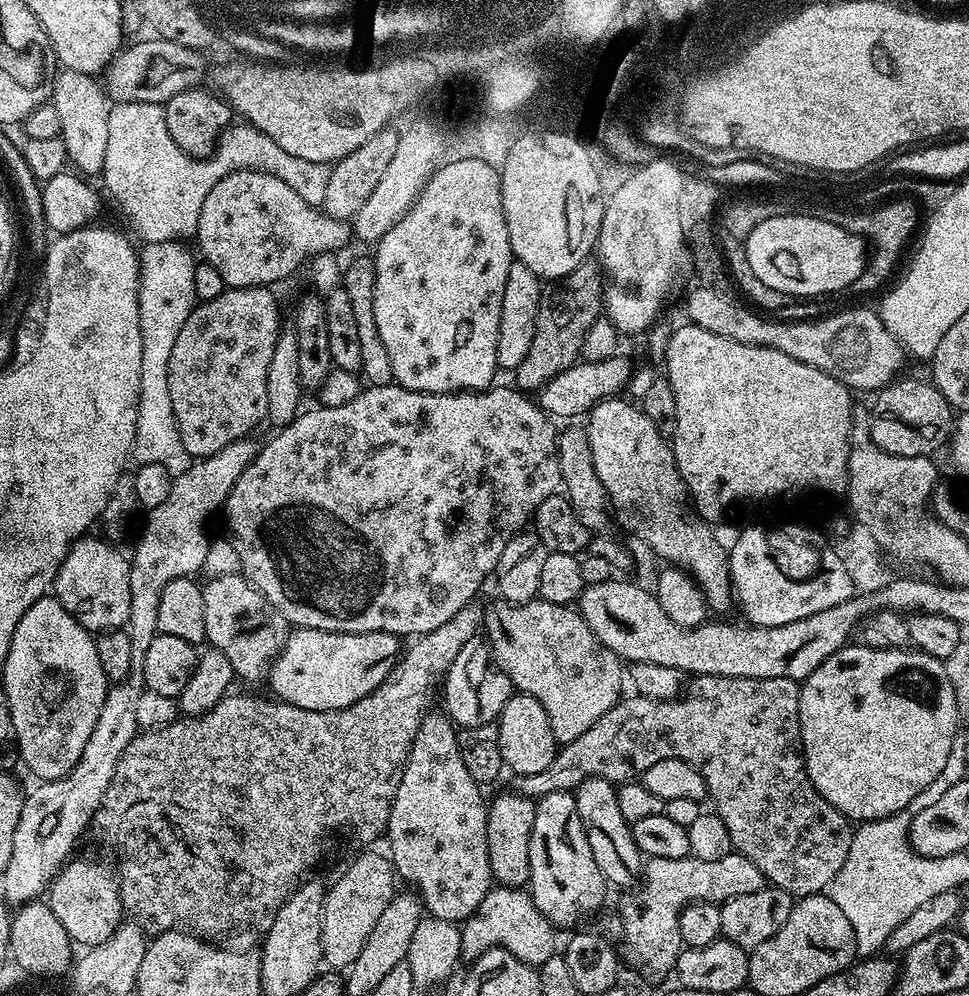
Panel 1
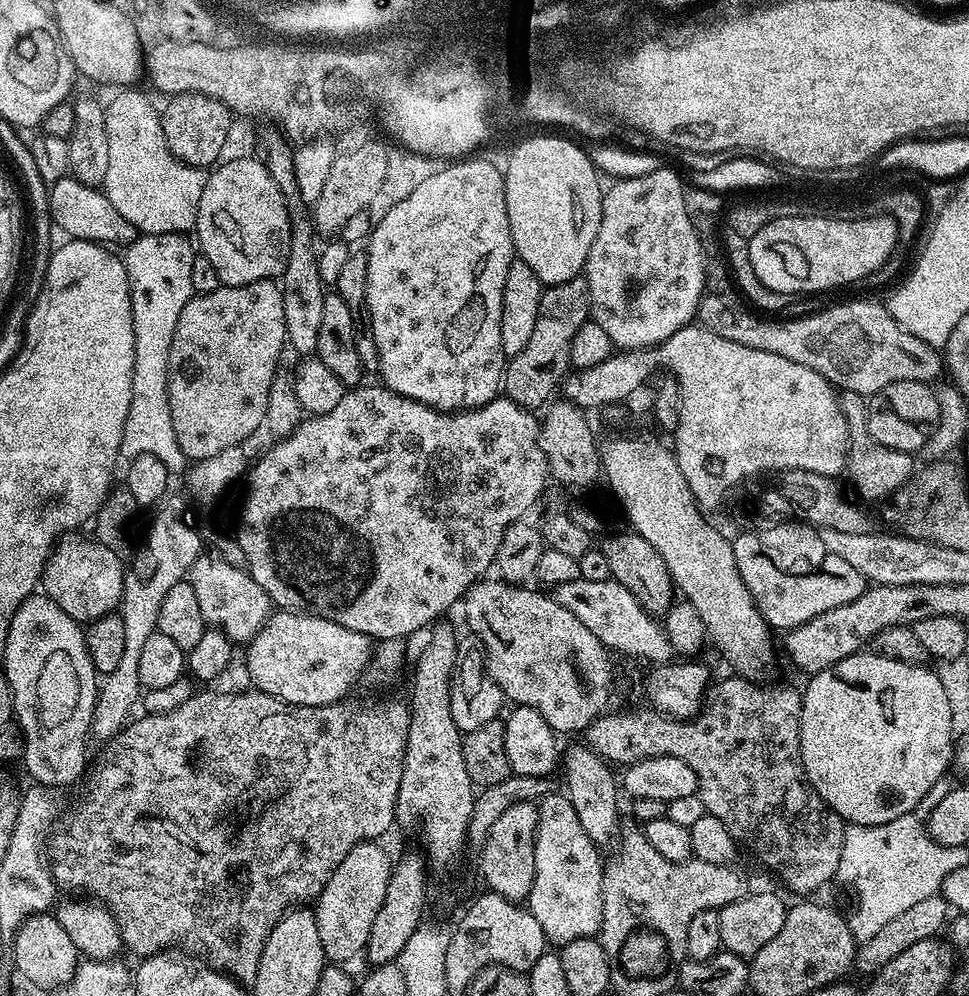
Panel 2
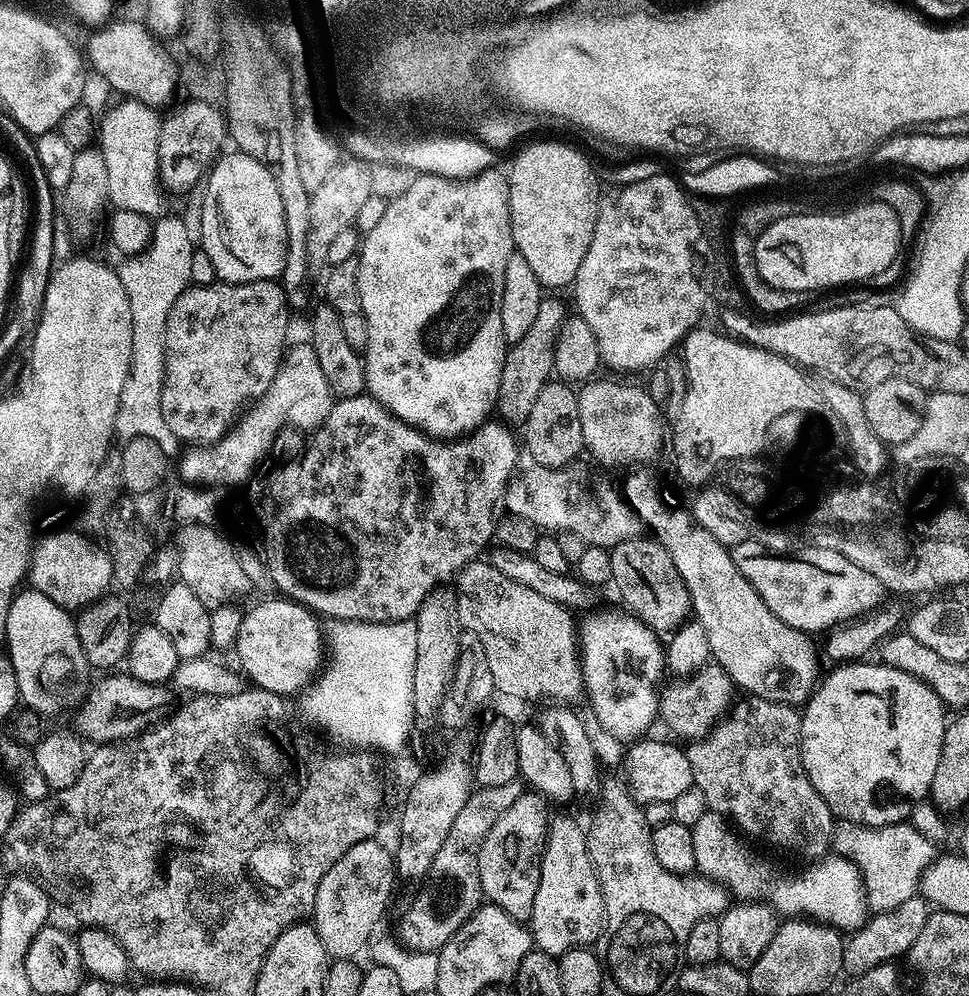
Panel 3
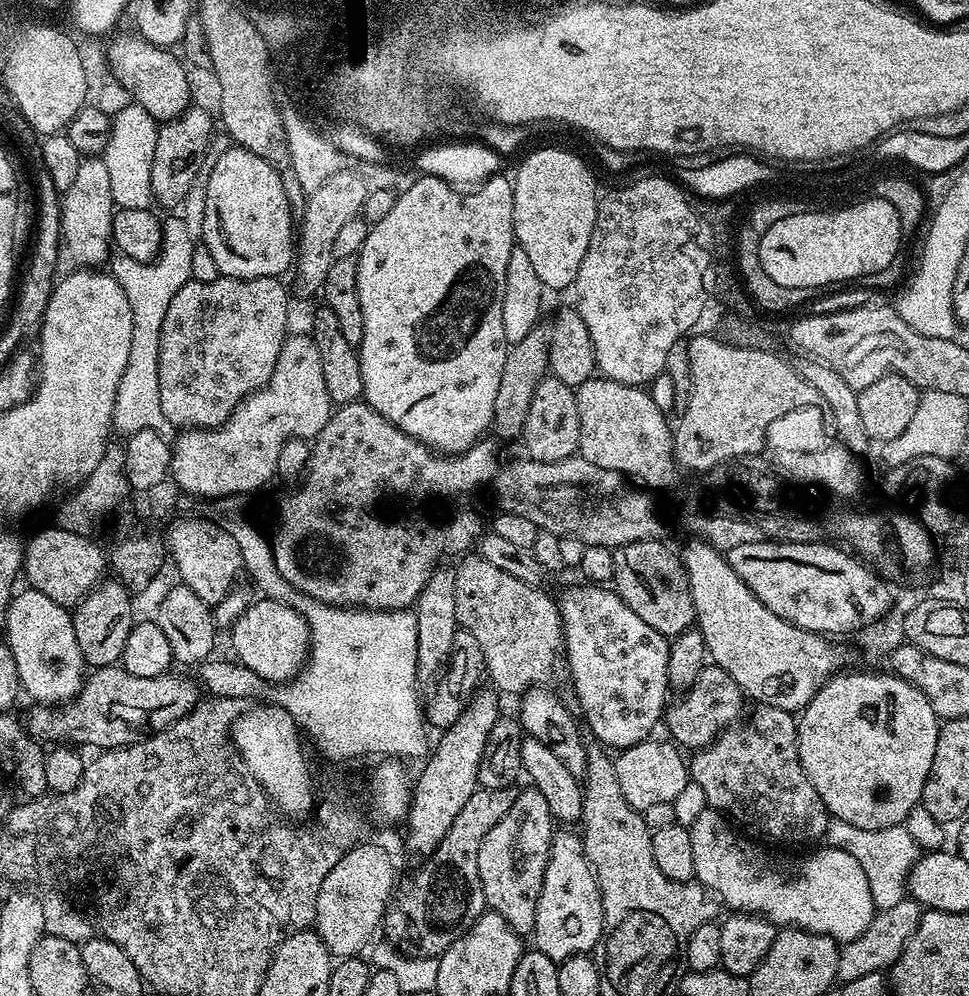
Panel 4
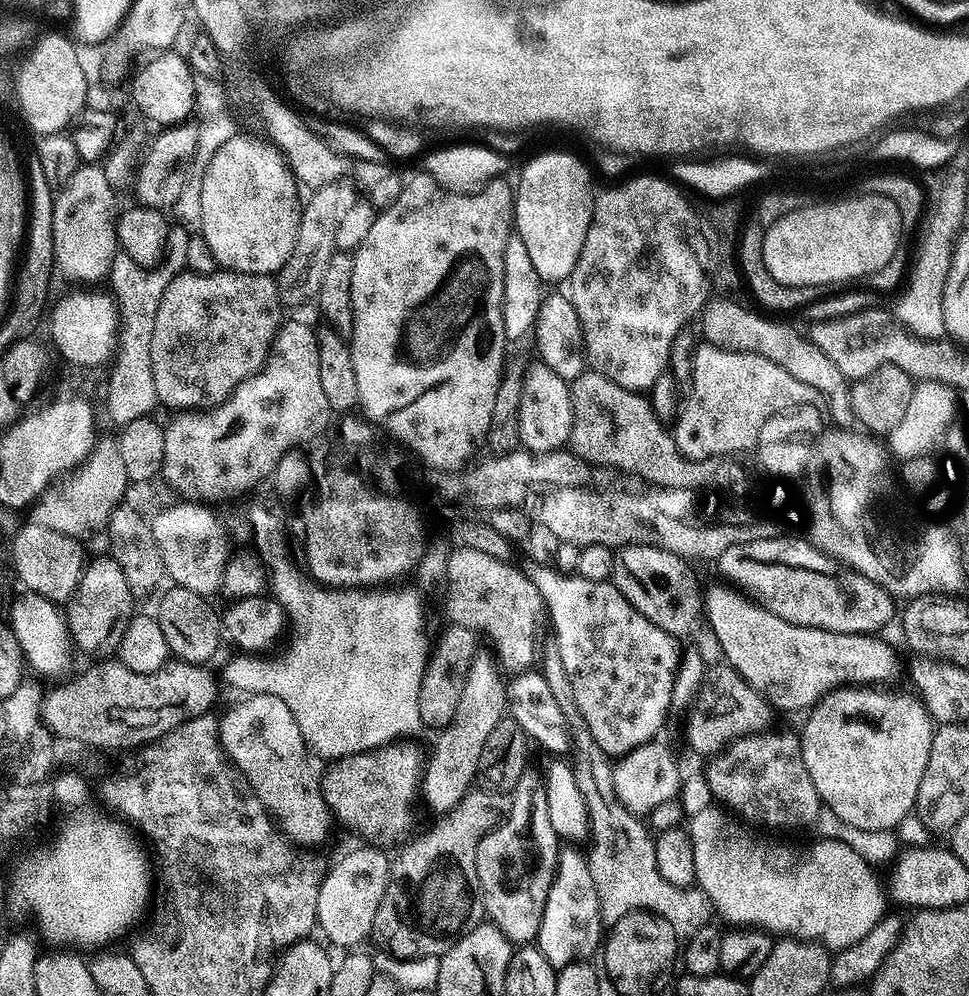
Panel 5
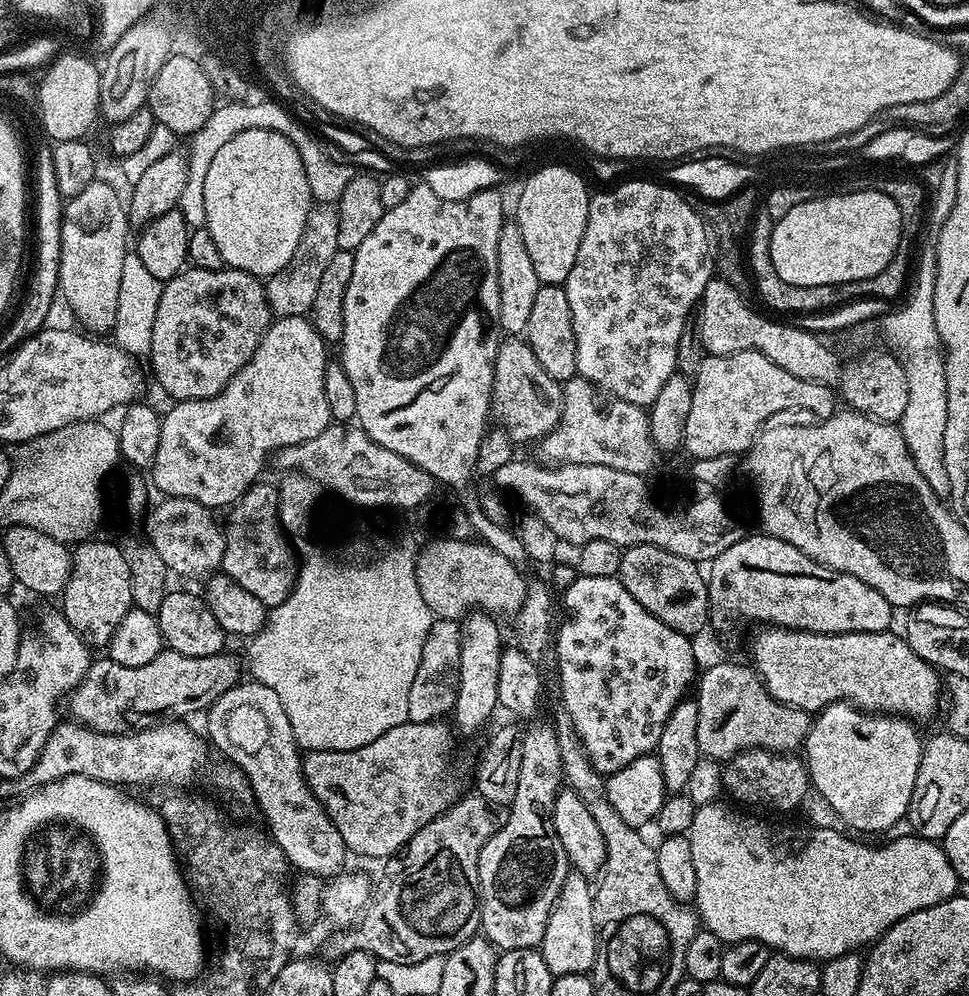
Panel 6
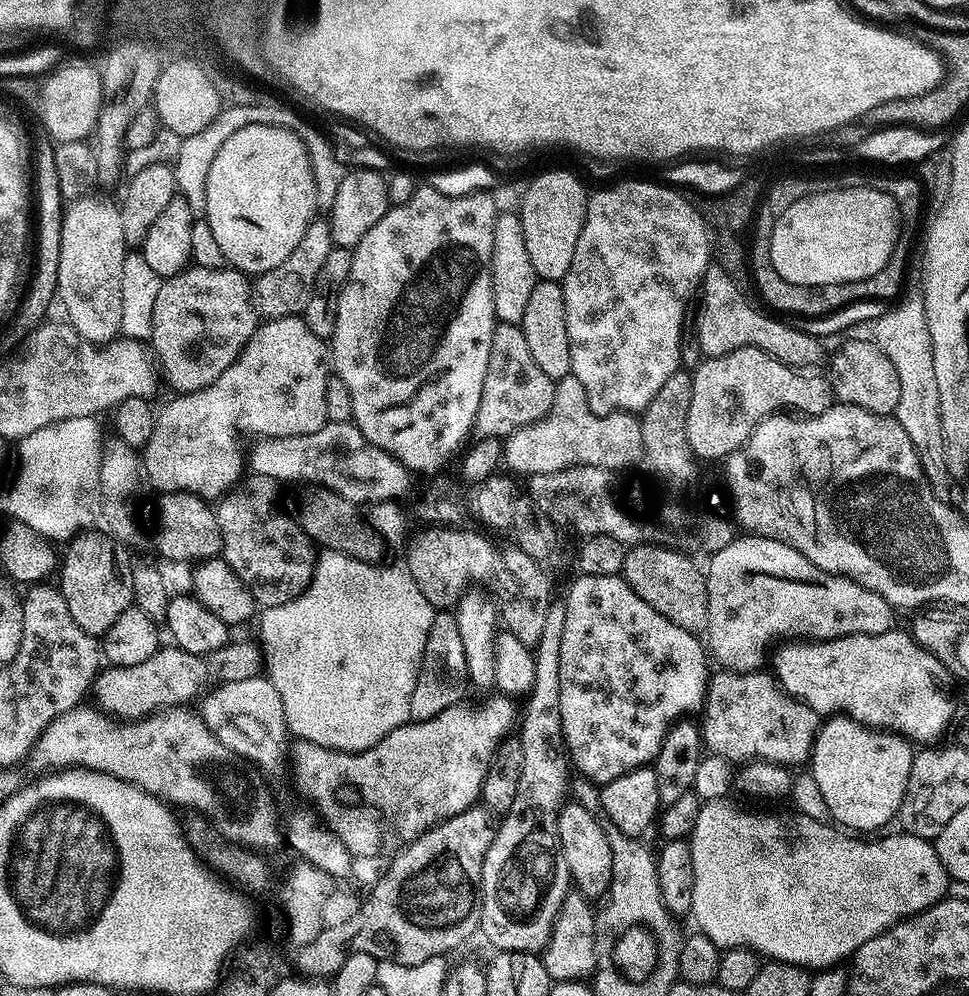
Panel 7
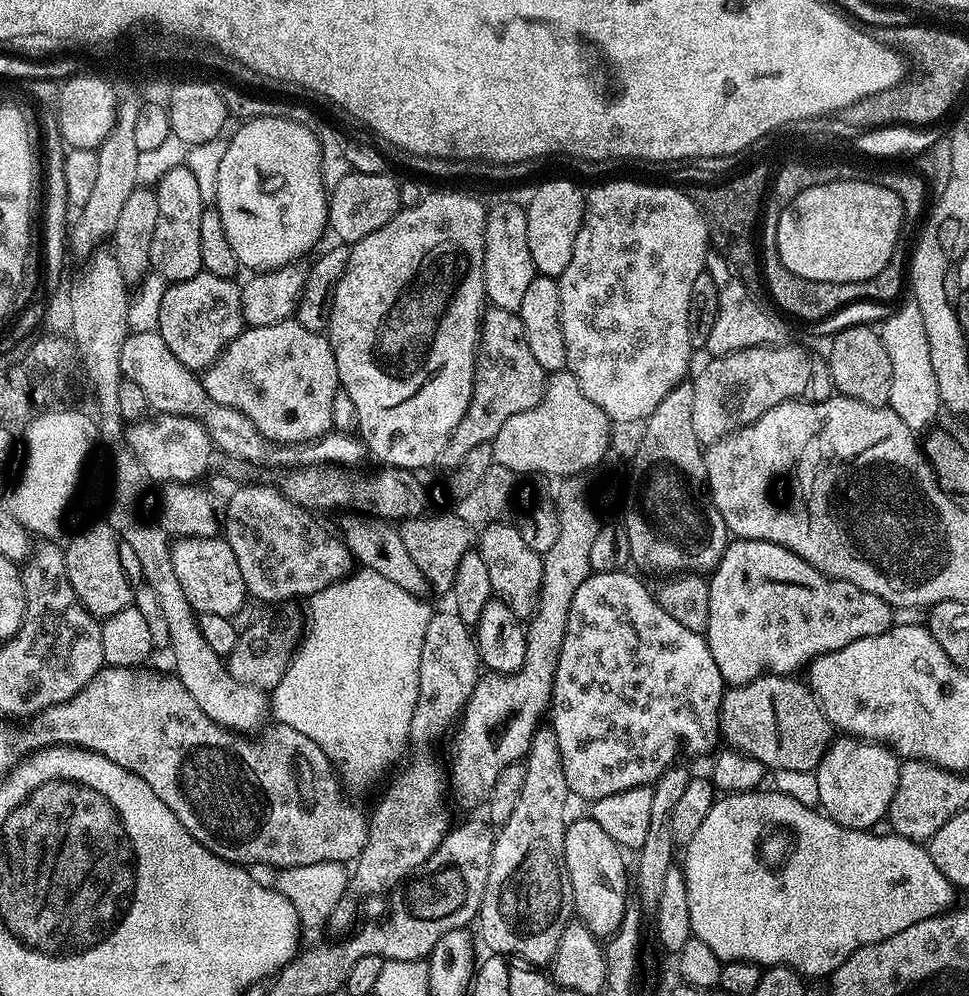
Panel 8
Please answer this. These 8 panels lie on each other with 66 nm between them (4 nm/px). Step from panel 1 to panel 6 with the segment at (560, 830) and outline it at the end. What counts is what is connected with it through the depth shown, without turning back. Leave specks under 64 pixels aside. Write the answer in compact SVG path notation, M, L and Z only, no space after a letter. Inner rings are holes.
M569 871L568 877L564 879L560 896L546 922L546 934L538 951L542 954L546 966L552 971L553 977L557 977L591 973L596 965L597 947L598 917L593 885L581 872Z

